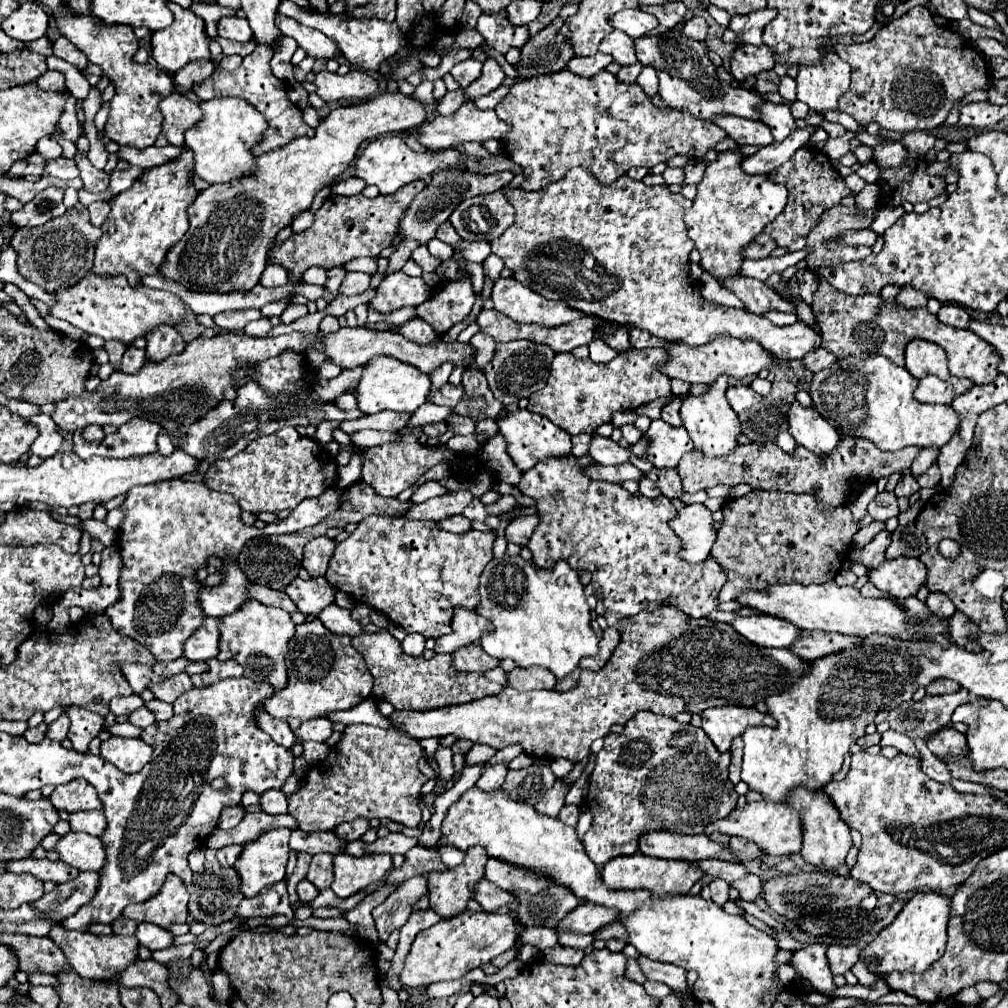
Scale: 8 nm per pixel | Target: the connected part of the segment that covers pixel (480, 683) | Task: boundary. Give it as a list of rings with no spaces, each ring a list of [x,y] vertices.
[[[386,629],[378,633],[354,635],[352,647],[362,653],[374,677],[372,695],[378,701],[390,701],[394,709],[438,709],[444,705],[460,705],[504,691],[500,683],[488,681],[482,673],[456,673],[456,669],[452,669],[450,655],[434,655],[432,659],[424,659],[422,655],[406,655],[400,647],[400,641],[396,641]]]

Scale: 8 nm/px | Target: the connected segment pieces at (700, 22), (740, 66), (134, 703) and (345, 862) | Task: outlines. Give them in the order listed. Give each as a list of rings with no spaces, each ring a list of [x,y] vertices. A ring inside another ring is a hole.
[[[692,17],[690,21],[686,21],[682,31],[686,37],[692,37],[696,41],[704,41],[704,37],[708,33],[708,23],[702,17]]]
[[[738,45],[732,51],[730,73],[734,79],[744,81],[748,75],[758,75],[762,71],[773,69],[774,65],[774,51],[768,45]]]
[[[128,695],[128,697],[114,697],[108,707],[114,715],[130,715],[132,711],[140,709],[144,705],[144,701],[138,697],[138,695]]]
[[[340,853],[332,859],[334,867],[334,883],[332,891],[338,897],[350,897],[370,883],[378,883],[392,869],[392,857],[388,853],[372,853],[362,857],[352,857],[348,853]]]

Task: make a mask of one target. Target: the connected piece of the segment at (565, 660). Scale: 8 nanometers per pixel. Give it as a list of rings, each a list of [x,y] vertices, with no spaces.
[[[506,553],[504,557],[492,559],[486,565],[480,575],[478,595],[480,601],[476,613],[486,617],[494,627],[494,631],[482,635],[482,647],[492,657],[510,657],[520,667],[542,665],[550,669],[558,679],[562,679],[578,667],[578,661],[584,655],[592,655],[598,649],[598,637],[590,629],[590,605],[584,597],[584,585],[580,583],[578,573],[566,561],[558,561],[552,569],[540,569],[532,561],[524,561],[520,555],[510,557]]]

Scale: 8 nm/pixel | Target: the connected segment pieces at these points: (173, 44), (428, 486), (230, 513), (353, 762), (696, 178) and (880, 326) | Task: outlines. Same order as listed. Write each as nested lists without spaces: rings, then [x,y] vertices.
[[[168,1],[168,7],[174,13],[174,23],[166,29],[158,29],[152,33],[152,57],[158,63],[158,67],[164,69],[166,73],[176,73],[190,61],[210,59],[210,49],[208,49],[210,39],[206,35],[204,21],[196,17],[190,9],[182,9],[180,5],[174,5],[170,1]]]
[[[430,481],[430,483],[424,483],[420,489],[416,489],[416,493],[412,495],[412,503],[424,503],[424,501],[428,501],[436,495],[444,495],[444,493],[446,493],[446,489],[440,483]]]
[[[170,479],[132,487],[126,495],[122,505],[126,507],[126,519],[120,525],[118,541],[124,559],[120,599],[106,609],[106,615],[118,633],[144,645],[156,661],[182,657],[184,641],[200,627],[200,621],[204,621],[204,613],[200,613],[196,605],[196,593],[200,589],[196,569],[204,567],[210,555],[236,557],[242,545],[252,537],[294,533],[318,525],[340,507],[340,491],[332,487],[320,497],[298,503],[284,521],[256,529],[240,521],[242,511],[232,495],[212,491],[204,483]]]
[[[346,725],[342,739],[330,749],[328,757],[310,765],[300,789],[288,795],[288,813],[298,821],[298,829],[306,833],[332,831],[342,821],[354,821],[356,817],[378,817],[418,827],[420,807],[416,797],[428,781],[418,771],[420,755],[420,743],[404,737],[404,733],[372,725]]]
[[[690,161],[685,166],[685,184],[697,185],[703,179],[705,169],[704,162]]]
[[[818,277],[818,289],[814,291],[812,311],[820,325],[824,349],[836,357],[874,357],[884,355],[894,365],[904,367],[904,349],[912,339],[926,339],[940,345],[950,359],[950,373],[956,377],[966,377],[976,385],[988,383],[998,375],[996,351],[970,329],[956,329],[940,323],[926,307],[908,309],[894,301],[884,301],[882,295],[864,293],[864,295],[844,295],[832,285]]]

